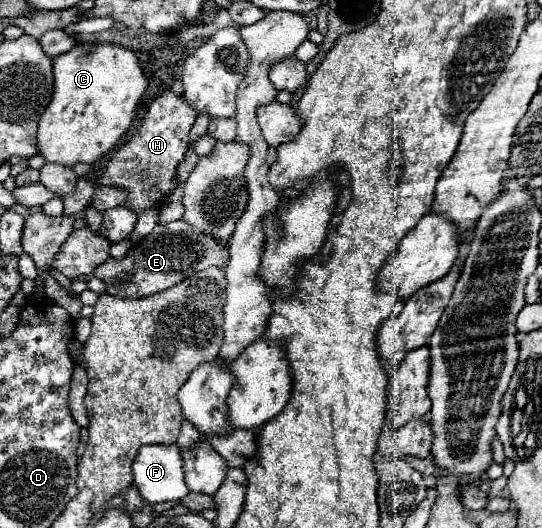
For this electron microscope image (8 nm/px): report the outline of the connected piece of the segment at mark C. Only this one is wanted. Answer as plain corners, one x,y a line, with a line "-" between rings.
111,42
75,44
69,52
53,60
53,70
55,70
55,92
45,114
39,120
37,130
39,152
45,156
47,162
57,162
63,166
73,166
77,162
93,164
103,154
107,154
117,144
117,140
129,130
135,118
137,104
143,92
147,90
145,72
139,64
135,50

